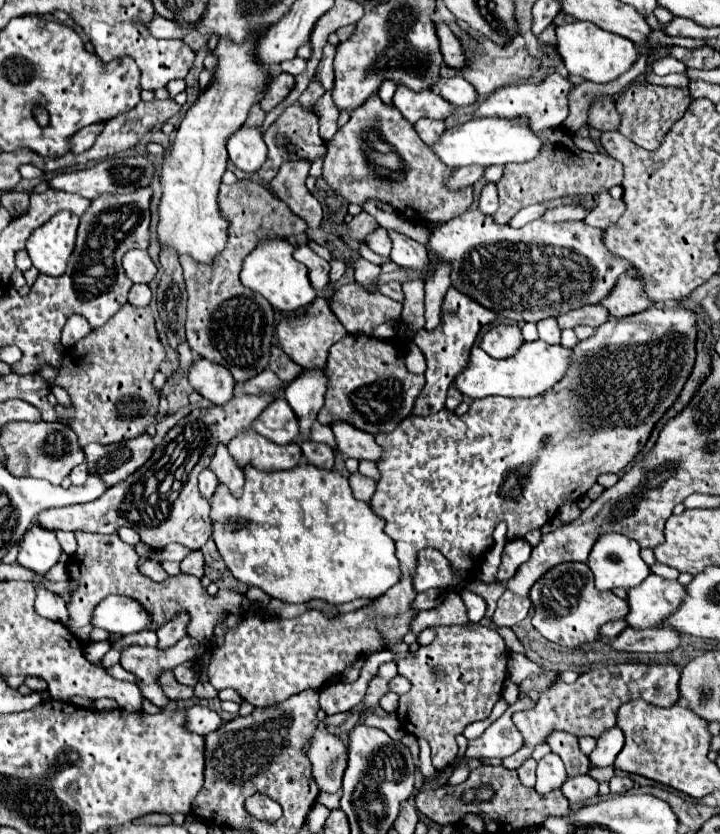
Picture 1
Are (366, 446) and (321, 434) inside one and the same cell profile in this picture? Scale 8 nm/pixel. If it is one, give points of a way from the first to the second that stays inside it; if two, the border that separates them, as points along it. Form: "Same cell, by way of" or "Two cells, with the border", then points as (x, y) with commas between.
Two cells, with the border (331, 427), (333, 429), (333, 434), (335, 435), (335, 440), (338, 444), (338, 450)

